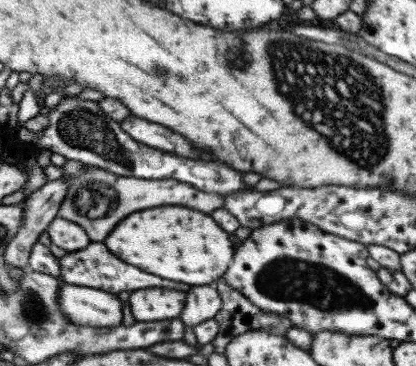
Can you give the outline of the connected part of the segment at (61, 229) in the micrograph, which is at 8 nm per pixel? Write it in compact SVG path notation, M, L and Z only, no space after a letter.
M56 216L46 229L53 245L65 249L67 252L74 252L87 247L91 238L85 229L74 221Z

